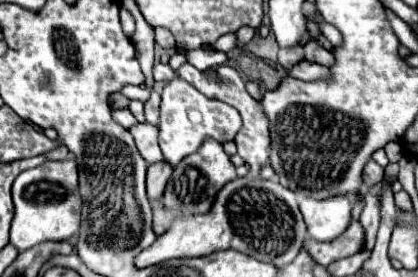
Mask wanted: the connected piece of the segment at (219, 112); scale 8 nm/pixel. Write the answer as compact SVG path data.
M175 77L165 85L163 101L161 101L159 145L161 145L165 161L171 167L175 167L189 153L195 153L199 149L199 143L203 143L205 137L213 137L219 143L225 143L225 141L233 141L239 129L241 129L239 113L237 109L231 109L227 103L205 97L181 77Z

